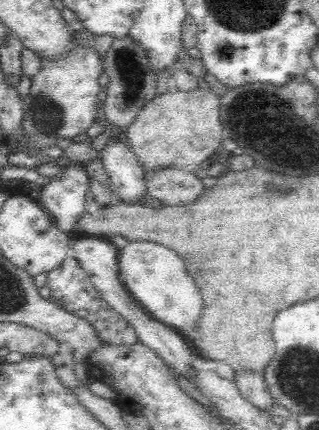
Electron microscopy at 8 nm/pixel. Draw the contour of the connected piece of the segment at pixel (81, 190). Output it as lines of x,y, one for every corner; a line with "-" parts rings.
62,160
62,174
50,178
41,190
41,207
54,219
62,232
74,231
74,226
84,212
86,194
89,192
90,177
86,163

